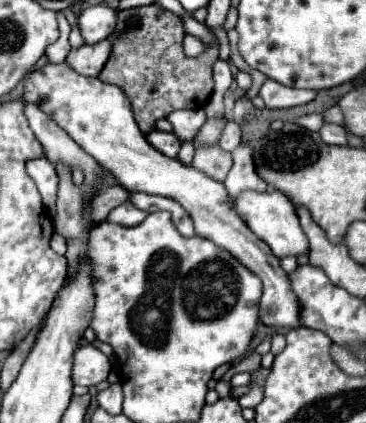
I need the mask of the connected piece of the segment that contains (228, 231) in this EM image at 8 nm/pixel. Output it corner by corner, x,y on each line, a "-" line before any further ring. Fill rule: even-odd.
48,63
26,77
24,101
34,103
44,113
48,113
56,121
56,125
64,129
86,153
90,153
104,169
114,173
120,185
128,191
162,195
178,201
192,217
196,233
200,237
214,241
218,247
224,247
234,257
238,257
242,265
246,265
260,277
264,285
260,299
260,321
276,329
298,327
298,305
294,305
290,281
286,281
286,271
270,253
270,247
254,237
250,229
246,229
242,219
228,203
228,191
220,181
204,175
192,165
184,165
178,159
170,159
154,151
144,133
138,129
130,101
120,87
102,83
96,77
78,75
64,63

